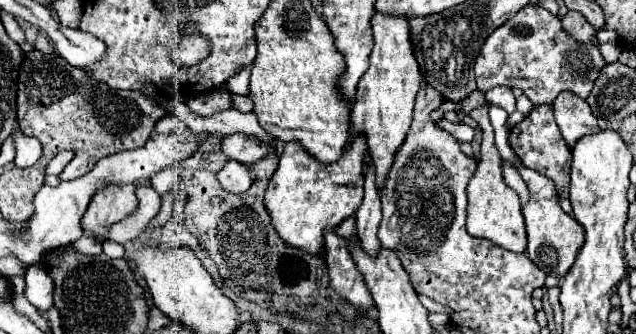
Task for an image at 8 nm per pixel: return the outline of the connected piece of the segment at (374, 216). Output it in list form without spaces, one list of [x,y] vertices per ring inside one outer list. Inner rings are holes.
[[[368,170],[364,176],[364,200],[356,212],[356,224],[358,224],[358,238],[362,242],[362,248],[370,256],[378,256],[380,252],[380,240],[376,236],[380,220],[382,220],[380,194],[374,184],[374,172]]]

